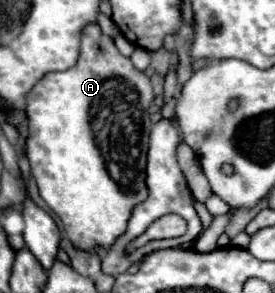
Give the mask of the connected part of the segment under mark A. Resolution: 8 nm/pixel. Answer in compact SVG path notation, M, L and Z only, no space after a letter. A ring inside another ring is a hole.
M90 24L82 36L82 52L78 62L64 72L46 74L26 94L26 114L30 118L28 160L40 196L50 210L62 220L66 236L78 250L106 252L118 236L126 232L126 224L134 206L148 198L146 188L146 152L150 136L150 106L154 94L144 72L136 70L130 58L124 58L114 42Z

